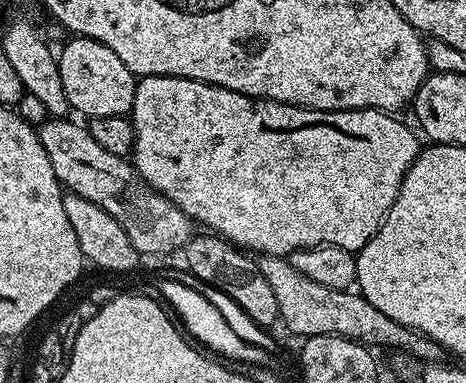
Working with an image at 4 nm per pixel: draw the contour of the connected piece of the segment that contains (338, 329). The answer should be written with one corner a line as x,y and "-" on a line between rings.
261,255
257,259
259,273
271,284
275,292
275,301
279,305
279,319
289,331
300,337
311,335
338,335
353,339
356,343
364,343
370,349
377,347
397,347
398,352
414,355
418,361
437,361
442,358
443,348
433,339
428,339
420,331
399,325
399,321
391,321
387,313
379,313
371,301
367,301
353,289
328,287
319,285
319,281
311,281
299,269
290,265
284,255

